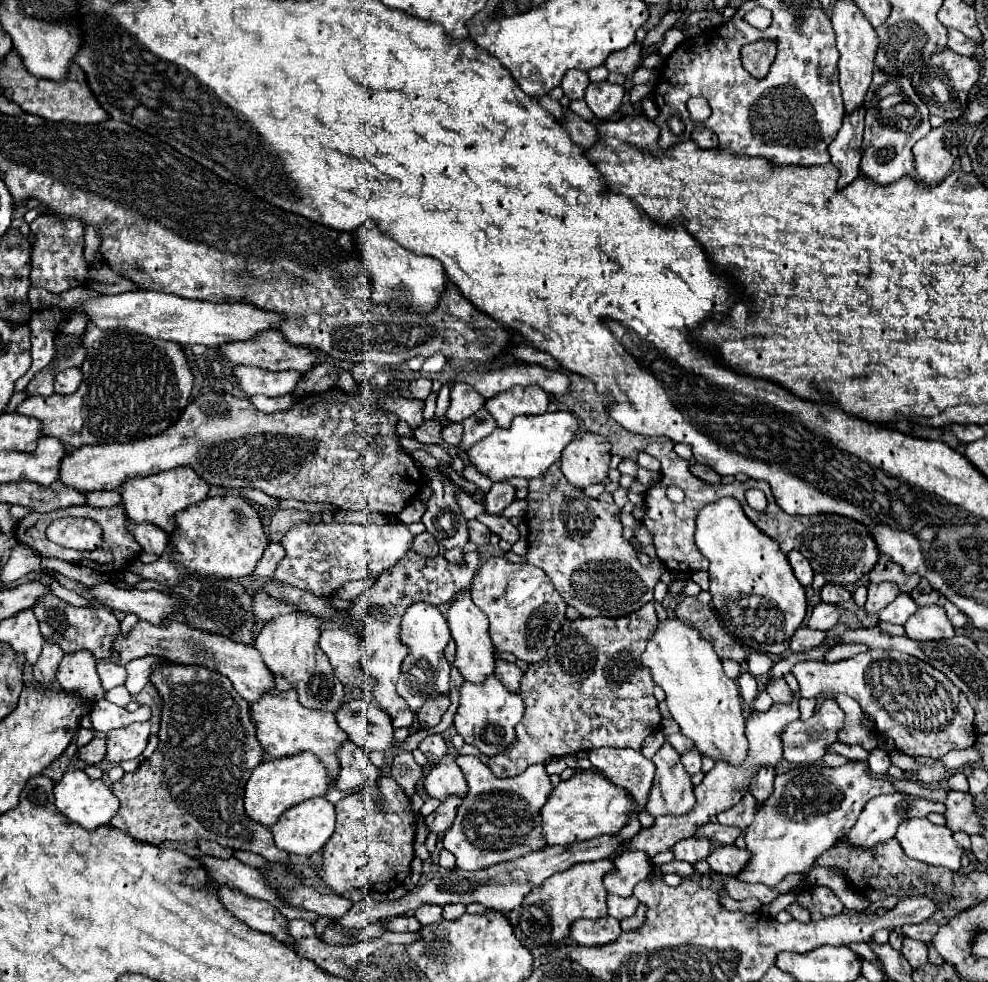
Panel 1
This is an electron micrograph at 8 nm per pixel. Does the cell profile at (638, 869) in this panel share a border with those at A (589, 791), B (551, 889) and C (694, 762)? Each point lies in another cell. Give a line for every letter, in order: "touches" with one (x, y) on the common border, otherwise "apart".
A: apart
B: touches (603, 878)
C: apart

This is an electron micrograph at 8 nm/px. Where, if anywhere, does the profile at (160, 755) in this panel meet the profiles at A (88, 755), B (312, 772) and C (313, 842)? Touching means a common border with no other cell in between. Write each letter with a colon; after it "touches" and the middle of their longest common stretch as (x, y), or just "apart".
A: apart
B: touches (243, 801)
C: touches (276, 843)

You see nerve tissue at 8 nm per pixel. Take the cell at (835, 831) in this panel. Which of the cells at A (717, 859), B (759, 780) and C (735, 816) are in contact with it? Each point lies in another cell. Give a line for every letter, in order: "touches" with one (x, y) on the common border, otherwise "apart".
A: touches (748, 863)
B: touches (771, 794)
C: touches (753, 820)

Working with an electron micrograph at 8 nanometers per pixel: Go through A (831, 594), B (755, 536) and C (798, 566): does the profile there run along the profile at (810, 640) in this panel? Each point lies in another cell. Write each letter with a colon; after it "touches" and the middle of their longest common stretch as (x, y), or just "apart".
A: apart
B: touches (791, 636)
C: apart

